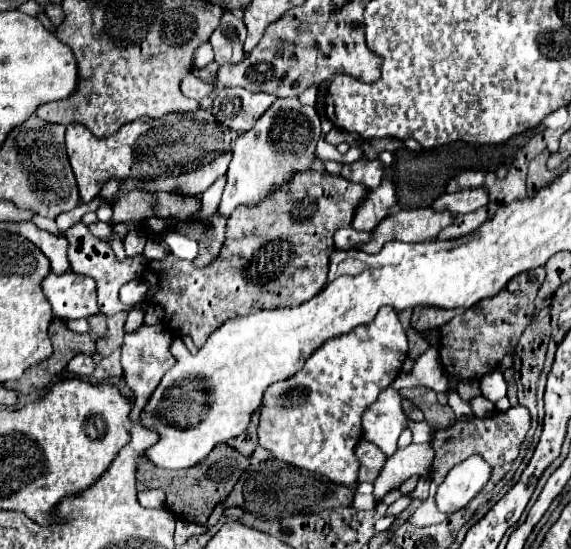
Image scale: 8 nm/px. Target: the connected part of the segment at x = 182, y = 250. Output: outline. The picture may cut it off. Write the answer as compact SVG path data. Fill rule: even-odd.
M168 231L168 235L164 235L164 241L170 247L170 253L174 253L176 257L182 259L194 259L198 253L198 243L178 231Z

